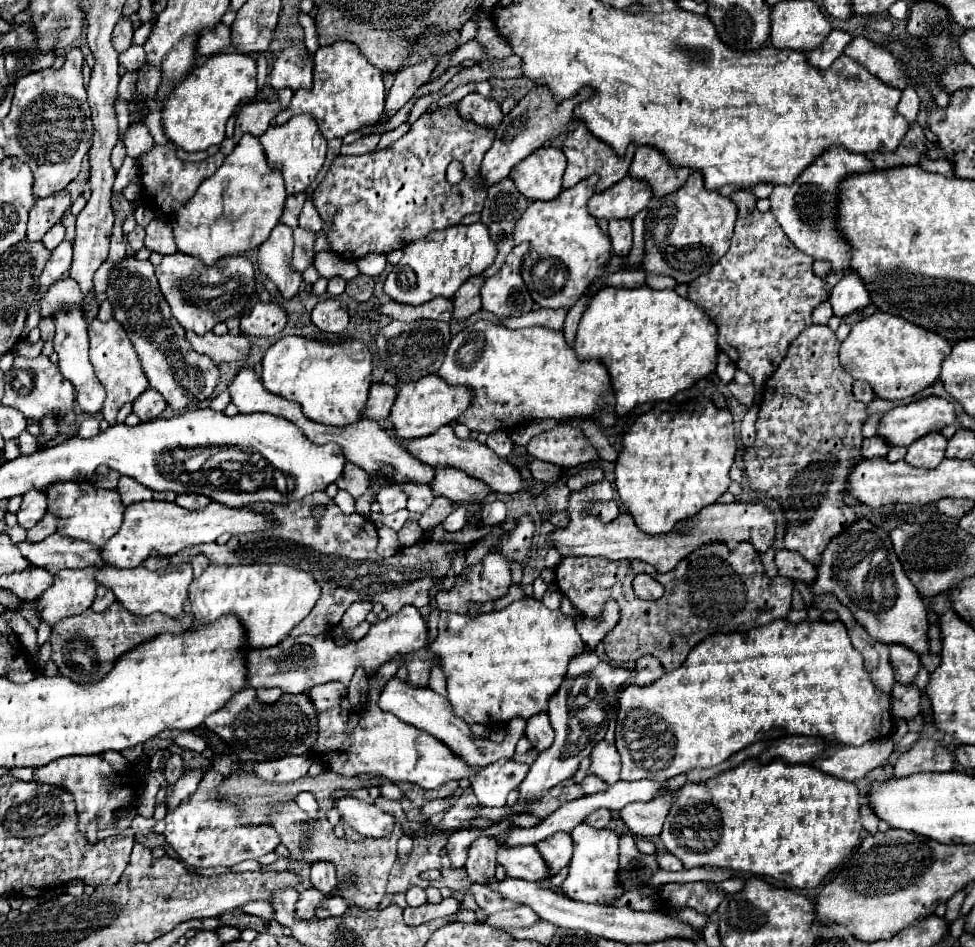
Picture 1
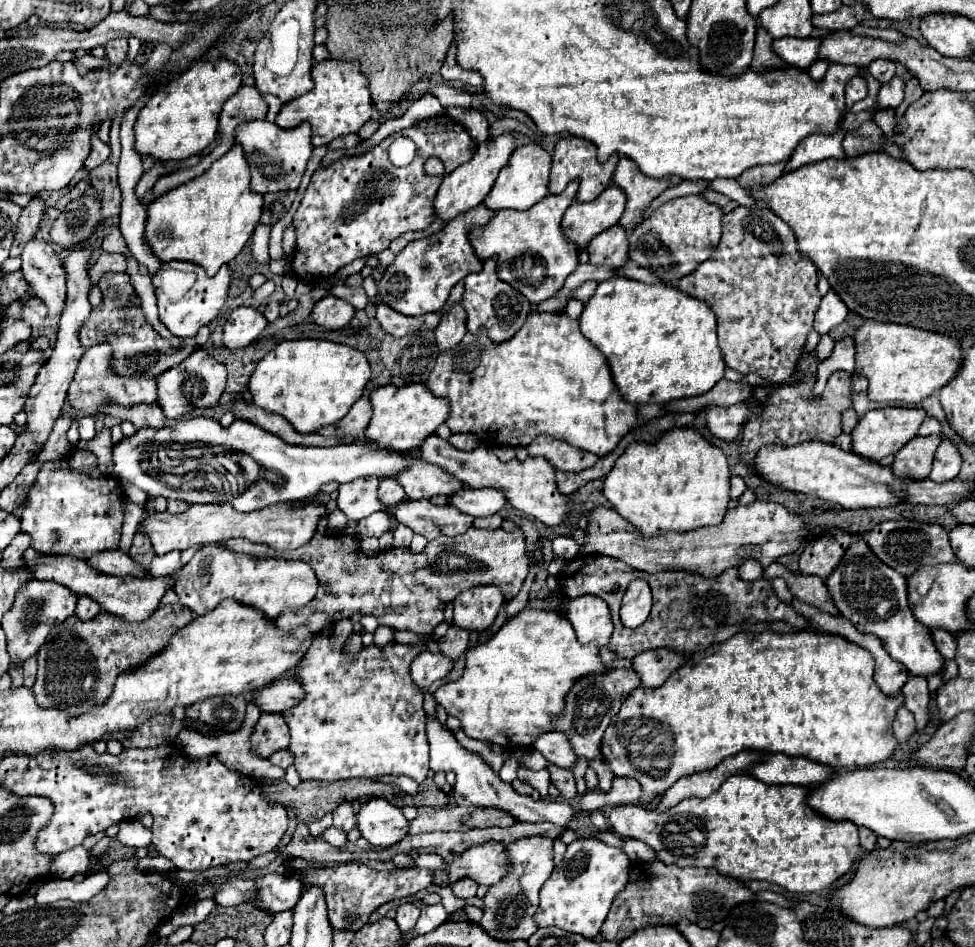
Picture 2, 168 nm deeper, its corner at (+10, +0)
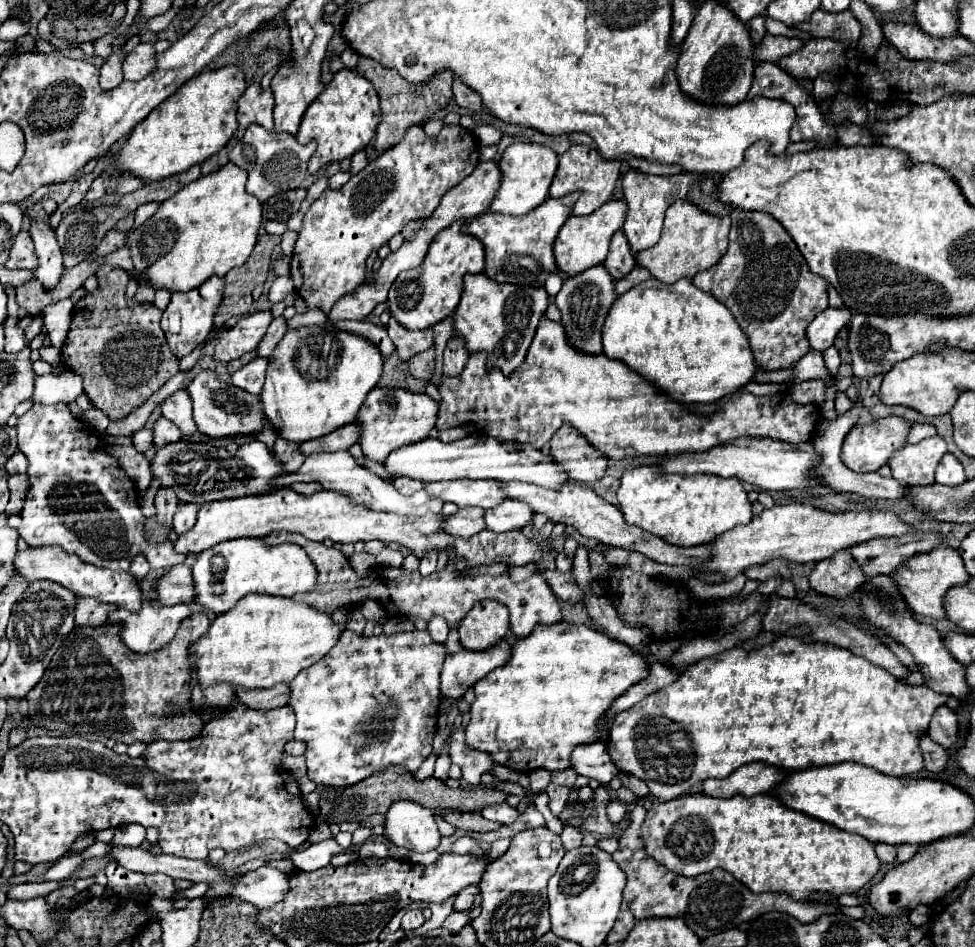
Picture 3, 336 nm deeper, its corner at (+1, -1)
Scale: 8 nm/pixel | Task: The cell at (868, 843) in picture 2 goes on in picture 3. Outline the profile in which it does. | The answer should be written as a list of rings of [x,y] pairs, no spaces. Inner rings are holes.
[[[875,843],[873,847],[875,847],[875,853],[877,853],[877,857],[879,857],[881,863],[893,863],[895,861],[895,855],[897,855],[895,847],[885,845],[885,843]]]

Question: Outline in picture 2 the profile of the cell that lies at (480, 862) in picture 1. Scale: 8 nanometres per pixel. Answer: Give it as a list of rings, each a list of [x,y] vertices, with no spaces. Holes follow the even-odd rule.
[[[462,878],[462,880],[452,884],[452,892],[454,892],[456,898],[464,898],[464,900],[474,898],[476,890],[478,890],[478,884],[474,880],[470,880],[470,878]]]

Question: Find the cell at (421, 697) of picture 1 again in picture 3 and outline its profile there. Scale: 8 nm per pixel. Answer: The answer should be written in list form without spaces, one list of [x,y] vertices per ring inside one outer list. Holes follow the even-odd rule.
[[[495,803],[495,805],[487,805],[481,815],[489,821],[497,821],[497,823],[503,823],[503,825],[509,825],[513,823],[517,817],[519,817],[519,811],[515,807],[511,807],[509,803]]]

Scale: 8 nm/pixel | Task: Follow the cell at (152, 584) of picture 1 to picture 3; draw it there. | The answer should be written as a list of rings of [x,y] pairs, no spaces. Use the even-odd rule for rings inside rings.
[[[35,547],[35,549],[27,549],[27,551],[19,551],[15,555],[15,569],[27,581],[49,579],[49,581],[55,581],[55,583],[67,587],[77,597],[93,597],[93,599],[99,599],[101,603],[111,603],[111,605],[115,605],[119,609],[127,609],[131,613],[137,613],[141,609],[141,587],[131,573],[109,571],[109,569],[85,563],[77,555],[65,553],[59,547]]]

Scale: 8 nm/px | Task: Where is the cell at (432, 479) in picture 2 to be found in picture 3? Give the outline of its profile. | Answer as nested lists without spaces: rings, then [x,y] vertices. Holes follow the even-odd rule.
[[[451,479],[425,483],[425,491],[441,501],[451,501],[457,507],[495,507],[505,499],[505,493],[499,489],[499,483],[493,479]]]

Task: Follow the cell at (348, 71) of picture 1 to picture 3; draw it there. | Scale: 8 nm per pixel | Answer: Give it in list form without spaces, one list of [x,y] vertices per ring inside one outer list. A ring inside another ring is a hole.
[[[351,69],[333,73],[331,83],[327,83],[323,93],[307,107],[297,131],[299,143],[309,143],[311,139],[317,141],[317,151],[309,159],[309,173],[317,173],[331,161],[343,161],[357,149],[369,145],[379,125],[379,117],[379,97],[369,79]]]

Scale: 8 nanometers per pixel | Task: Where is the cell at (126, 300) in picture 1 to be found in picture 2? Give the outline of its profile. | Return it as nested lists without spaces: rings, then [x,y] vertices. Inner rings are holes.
[[[206,350],[192,352],[182,364],[170,368],[168,372],[156,378],[158,382],[158,404],[168,418],[180,418],[192,408],[216,406],[226,388],[226,366],[216,362]]]

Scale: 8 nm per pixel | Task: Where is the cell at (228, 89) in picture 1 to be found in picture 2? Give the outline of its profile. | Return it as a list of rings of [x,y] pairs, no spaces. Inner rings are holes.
[[[230,60],[194,62],[188,72],[180,74],[174,82],[150,96],[144,108],[138,112],[134,124],[134,148],[140,156],[152,156],[154,160],[184,160],[200,154],[218,132],[218,116],[222,104],[238,92],[242,84],[240,68]]]

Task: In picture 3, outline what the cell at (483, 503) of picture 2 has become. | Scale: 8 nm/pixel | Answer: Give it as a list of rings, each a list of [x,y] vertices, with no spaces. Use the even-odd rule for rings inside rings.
[[[505,499],[493,509],[485,511],[485,525],[491,531],[511,531],[511,529],[523,529],[533,517],[533,511],[527,503]]]

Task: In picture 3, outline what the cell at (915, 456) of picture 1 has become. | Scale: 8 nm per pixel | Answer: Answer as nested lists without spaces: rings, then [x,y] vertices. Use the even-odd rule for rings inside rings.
[[[941,435],[923,439],[915,445],[905,445],[893,461],[889,461],[891,475],[907,485],[933,485],[935,467],[945,453],[947,445]]]

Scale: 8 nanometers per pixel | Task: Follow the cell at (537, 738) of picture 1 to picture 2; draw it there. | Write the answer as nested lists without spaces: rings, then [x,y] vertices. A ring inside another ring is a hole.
[[[560,732],[542,734],[536,740],[534,748],[538,752],[542,752],[548,762],[552,762],[552,764],[556,764],[560,768],[566,768],[566,770],[570,770],[578,760],[578,756],[572,750],[572,744],[568,742],[568,736],[560,734]]]

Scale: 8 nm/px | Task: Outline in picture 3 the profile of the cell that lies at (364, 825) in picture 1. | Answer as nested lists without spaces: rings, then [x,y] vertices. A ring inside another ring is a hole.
[[[395,801],[385,813],[383,827],[391,843],[417,853],[437,849],[441,839],[433,811],[411,801]]]

